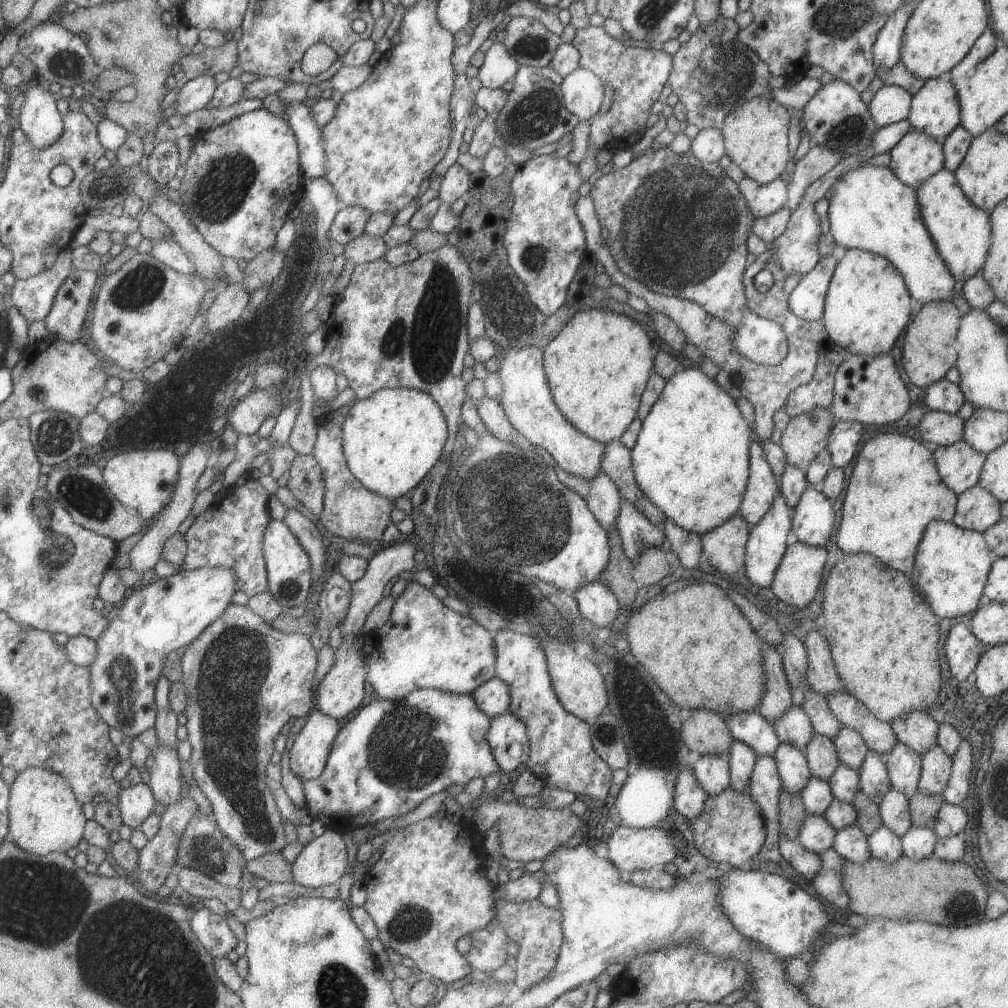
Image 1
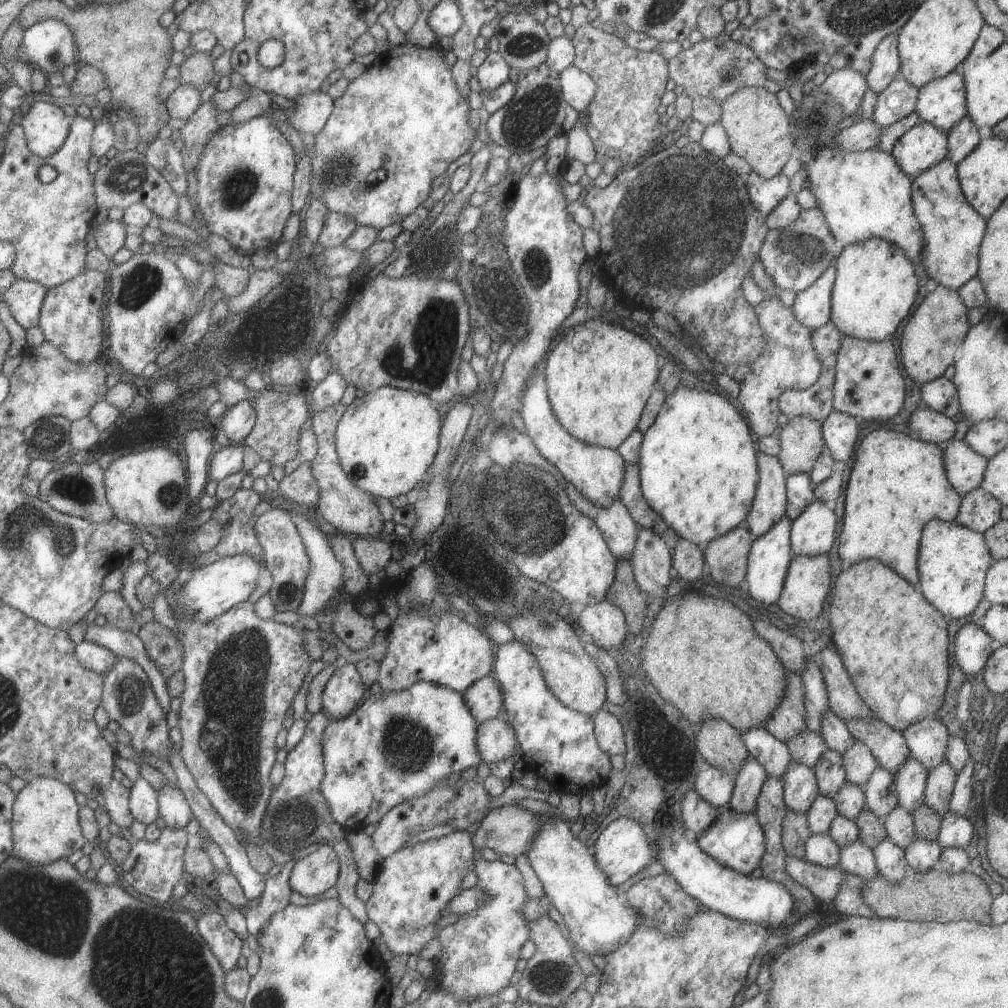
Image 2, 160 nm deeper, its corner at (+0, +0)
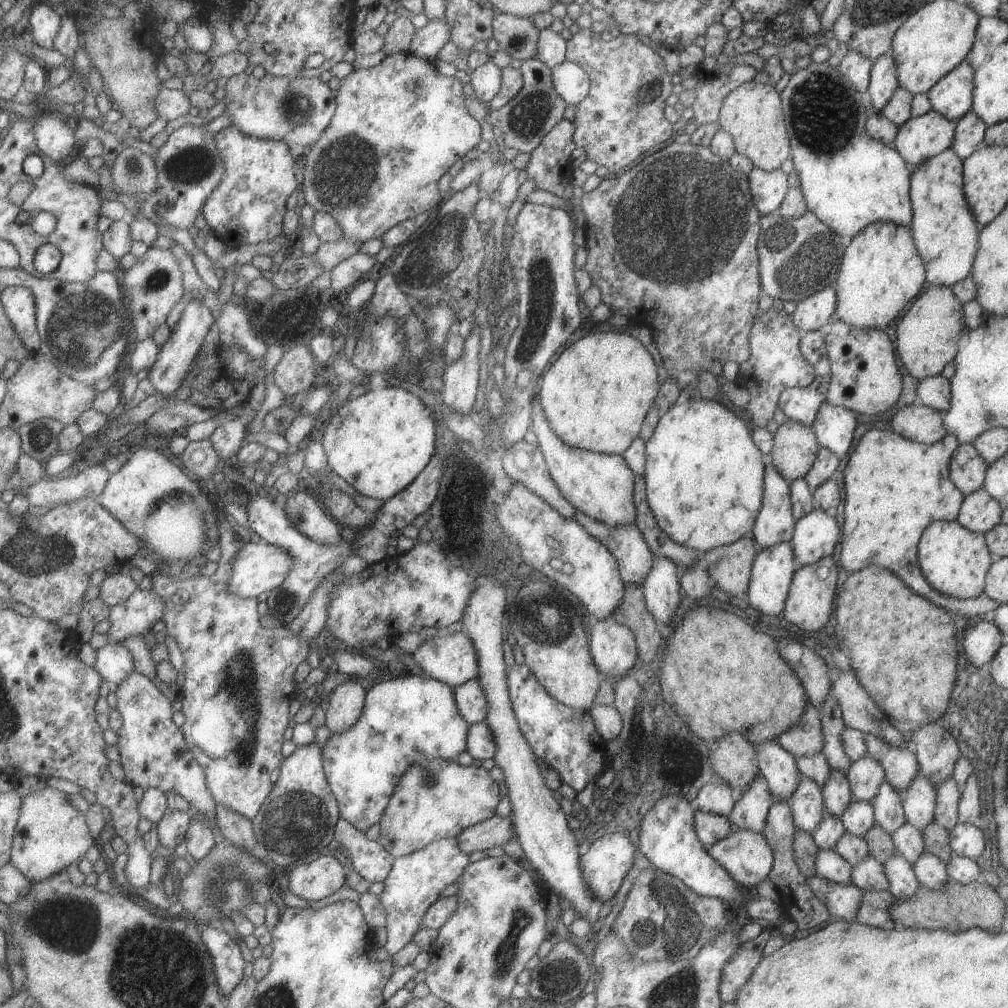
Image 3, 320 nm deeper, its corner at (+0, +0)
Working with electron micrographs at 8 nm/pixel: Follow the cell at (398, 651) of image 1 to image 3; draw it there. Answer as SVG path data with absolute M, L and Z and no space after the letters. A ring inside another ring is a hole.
M433 631L427 633L425 640L411 654L413 662L418 665L421 675L428 679L437 680L447 684L451 689L460 686L463 682L476 678L477 654L471 640L460 632L437 636Z

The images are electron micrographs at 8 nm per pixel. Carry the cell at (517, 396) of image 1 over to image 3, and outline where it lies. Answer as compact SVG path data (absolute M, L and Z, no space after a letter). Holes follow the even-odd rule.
M537 396L530 403L530 429L537 437L537 448L540 450L547 471L561 496L573 506L587 514L589 518L603 522L605 526L625 526L635 523L635 506L633 506L633 472L627 467L619 454L598 454L567 446L555 436L547 418L541 410Z

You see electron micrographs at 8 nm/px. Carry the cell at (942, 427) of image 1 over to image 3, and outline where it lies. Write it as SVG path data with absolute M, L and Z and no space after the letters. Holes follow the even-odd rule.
M918 403L903 406L891 416L891 430L902 438L931 445L946 435L941 416Z

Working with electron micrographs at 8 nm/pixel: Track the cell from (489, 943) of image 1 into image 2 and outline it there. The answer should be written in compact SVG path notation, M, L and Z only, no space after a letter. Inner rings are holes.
M473 847L473 868L477 876L475 887L491 896L479 910L463 914L437 934L443 950L440 960L434 960L434 963L441 964L440 969L435 969L436 986L470 1004L474 1004L475 998L497 995L499 990L510 984L519 951L529 941L527 920L521 914L521 906L527 901L527 896L521 874L514 864L485 860L481 849Z

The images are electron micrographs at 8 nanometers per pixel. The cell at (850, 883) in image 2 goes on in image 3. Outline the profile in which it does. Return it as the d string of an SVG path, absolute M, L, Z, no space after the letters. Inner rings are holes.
M863 890L855 921L865 926L892 930L895 924L889 916L889 906L893 902L896 902L896 899L888 890Z

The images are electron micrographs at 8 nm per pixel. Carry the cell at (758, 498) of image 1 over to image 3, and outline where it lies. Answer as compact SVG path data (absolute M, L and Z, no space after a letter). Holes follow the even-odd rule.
M765 459L761 508L753 522L752 539L762 549L783 540L790 542L795 522L788 483Z

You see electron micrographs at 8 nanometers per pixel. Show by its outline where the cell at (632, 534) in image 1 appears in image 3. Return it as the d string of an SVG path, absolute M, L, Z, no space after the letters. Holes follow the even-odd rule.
M651 554L651 570L641 582L643 600L652 618L670 624L681 595L679 568L669 558Z

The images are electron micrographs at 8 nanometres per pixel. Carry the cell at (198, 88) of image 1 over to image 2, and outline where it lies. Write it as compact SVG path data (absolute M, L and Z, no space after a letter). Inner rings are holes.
M195 84L179 85L166 100L172 119L194 119L202 104L201 90Z

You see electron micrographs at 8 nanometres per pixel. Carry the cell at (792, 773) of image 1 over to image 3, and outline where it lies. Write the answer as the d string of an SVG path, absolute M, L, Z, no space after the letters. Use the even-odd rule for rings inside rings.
M801 776L786 804L791 810L794 826L813 834L825 812L820 787L809 778Z

